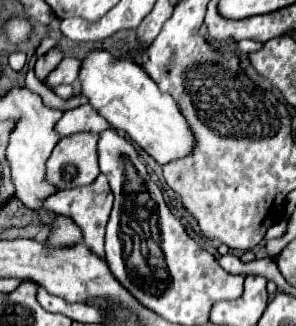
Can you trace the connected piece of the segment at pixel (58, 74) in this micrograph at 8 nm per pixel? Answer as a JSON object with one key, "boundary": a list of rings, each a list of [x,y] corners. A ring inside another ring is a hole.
{"boundary":[[[77,58],[61,60],[61,64],[47,76],[47,80],[45,80],[47,88],[55,88],[59,84],[73,84],[77,80],[79,66],[81,66],[81,62]]]}

